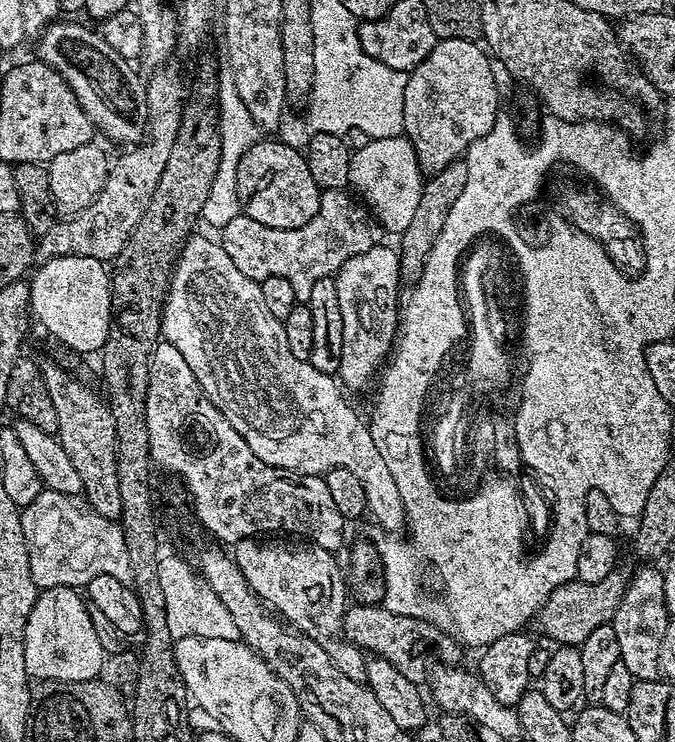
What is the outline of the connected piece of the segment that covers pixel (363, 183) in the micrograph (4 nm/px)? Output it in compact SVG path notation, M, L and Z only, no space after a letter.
M401 135L369 139L364 144L352 153L349 185L357 189L354 189L357 195L387 233L404 232L418 210L424 181L415 150L408 139Z

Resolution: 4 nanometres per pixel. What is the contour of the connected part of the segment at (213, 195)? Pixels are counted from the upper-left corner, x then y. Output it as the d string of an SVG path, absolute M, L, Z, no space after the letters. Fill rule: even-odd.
M224 82L218 88L218 119L220 121L220 161L218 162L218 174L210 186L210 194L204 203L202 213L203 223L213 224L216 230L224 228L230 218L241 215L242 209L240 199L238 199L238 190L236 189L236 171L238 162L246 150L256 143L258 139L258 129L254 118L250 118L250 110L238 98L236 88L230 82Z

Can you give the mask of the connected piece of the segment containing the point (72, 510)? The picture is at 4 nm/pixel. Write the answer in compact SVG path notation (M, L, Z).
M41 490L38 498L22 509L20 517L30 554L30 578L34 578L37 589L66 586L80 590L98 578L98 574L110 574L110 578L131 585L126 538L117 521L89 511L75 496L51 490Z

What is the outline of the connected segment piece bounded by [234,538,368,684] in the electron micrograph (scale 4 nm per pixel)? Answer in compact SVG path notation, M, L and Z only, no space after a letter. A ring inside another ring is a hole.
M249 538L240 540L234 546L234 559L236 565L242 570L242 574L246 574L246 582L250 582L250 586L256 593L260 595L261 600L269 609L275 610L291 627L298 632L303 632L305 636L316 640L322 646L322 650L326 650L326 654L330 654L330 662L334 662L334 666L338 666L338 670L342 670L342 674L346 674L346 678L351 678L353 682L359 684L367 684L366 676L366 653L363 648L356 648L352 645L351 640L347 639L339 627L336 628L332 624L328 624L320 632L320 616L336 616L343 617L346 607L346 576L340 568L335 564L335 559L330 558L330 553L325 548L320 548L311 542L296 542L300 544L287 544L284 540L276 540L280 538Z

